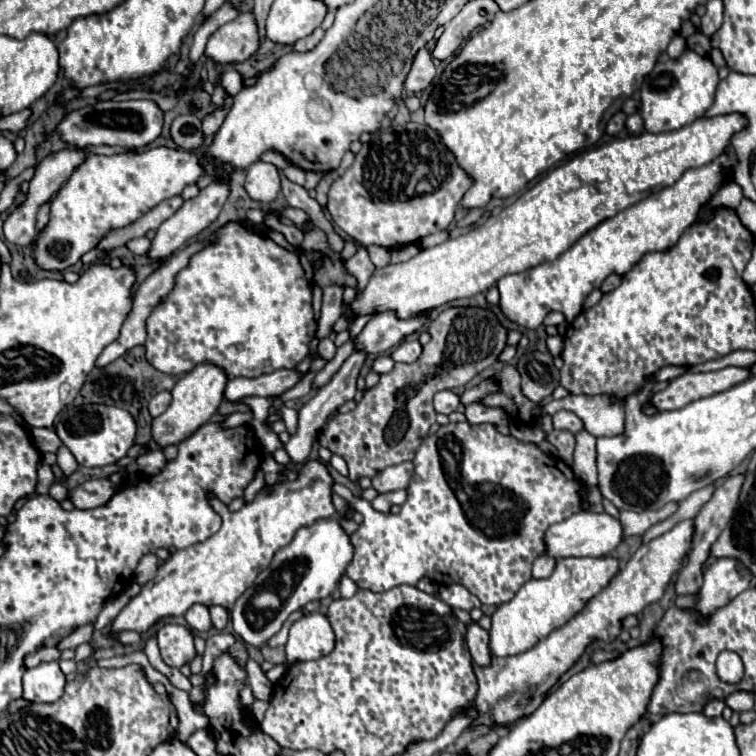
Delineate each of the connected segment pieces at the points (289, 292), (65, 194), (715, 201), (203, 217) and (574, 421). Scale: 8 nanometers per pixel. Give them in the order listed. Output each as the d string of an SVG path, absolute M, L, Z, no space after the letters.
M227 222L223 228L219 228L213 236L209 236L215 244L207 246L205 250L197 252L189 266L183 268L177 278L175 278L175 288L173 292L151 312L149 320L147 320L147 342L145 342L145 356L149 360L149 364L153 368L157 368L159 372L165 372L165 374L185 374L189 370L193 370L197 364L201 362L213 362L217 366L221 366L229 378L237 378L237 376L245 376L245 378L255 378L255 376L261 376L261 374L269 374L269 372L275 372L275 370L281 370L281 368L293 368L295 364L299 364L301 360L307 358L309 354L309 342L311 338L315 336L315 330L317 330L317 322L313 318L313 308L311 308L311 288L309 288L309 282L307 282L307 276L305 276L305 270L301 268L299 264L299 258L297 254L293 252L287 252L285 248L277 246L271 238L267 236L261 236L257 232L251 232L251 230L245 230L243 226L239 226L237 222Z
M145 148L139 152L97 156L91 154L63 184L51 200L51 220L39 234L33 256L45 270L65 270L95 248L95 244L115 228L125 228L153 206L171 196L179 196L187 184L195 184L203 174L193 152L171 148Z
M731 182L731 184L723 186L723 188L721 188L713 198L711 198L711 202L705 206L705 210L707 210L707 208L713 208L713 206L725 206L725 208L735 210L735 208L739 206L741 200L743 200L741 186L735 184L735 182Z
M219 178L219 180L211 182L209 186L205 186L195 198L183 202L183 206L181 206L169 220L165 220L165 222L159 226L159 230L157 230L155 238L153 238L149 256L151 256L151 258L159 258L159 260L161 260L161 258L167 258L167 256L171 256L175 250L183 248L183 246L185 246L191 238L195 238L199 232L203 232L203 230L205 230L211 222L215 222L215 218L219 216L225 200L227 200L227 196L229 196L229 192L231 192L229 180L227 180L227 178Z
M561 410L553 416L553 426L557 430L567 430L571 434L579 434L583 430L583 424L581 424L581 418L573 412L567 412L567 410Z

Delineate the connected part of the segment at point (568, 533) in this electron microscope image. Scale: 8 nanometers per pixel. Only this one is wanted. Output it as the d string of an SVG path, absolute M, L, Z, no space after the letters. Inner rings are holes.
M581 510L571 518L553 524L547 534L547 554L553 558L567 558L567 556L607 556L623 542L623 524L619 518L613 518L607 512L591 512Z

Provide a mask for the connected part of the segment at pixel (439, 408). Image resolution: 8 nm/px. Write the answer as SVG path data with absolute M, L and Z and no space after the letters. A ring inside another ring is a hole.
M443 390L435 394L435 412L449 416L459 408L459 396L453 394L451 390Z

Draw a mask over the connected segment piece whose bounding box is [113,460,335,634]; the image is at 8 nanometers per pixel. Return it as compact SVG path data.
M307 460L293 482L277 482L273 488L261 488L255 498L237 512L231 512L219 499L209 495L209 503L223 518L219 532L201 544L177 550L161 562L155 578L149 580L113 620L113 632L135 630L143 634L159 618L183 616L193 604L217 604L231 610L235 600L255 582L257 572L269 566L273 554L287 546L301 526L335 516L333 484L335 480L323 462Z

